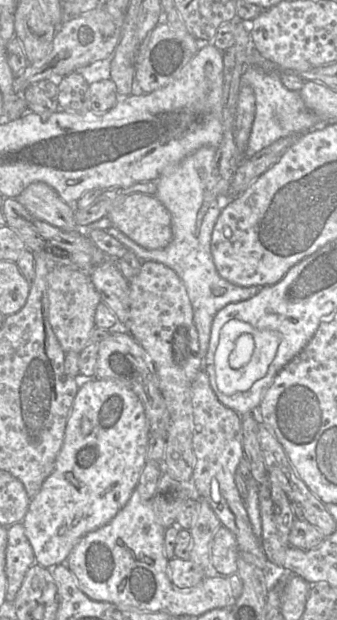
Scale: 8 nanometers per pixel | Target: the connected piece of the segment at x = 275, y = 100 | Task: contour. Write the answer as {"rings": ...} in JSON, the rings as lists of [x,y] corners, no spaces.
{"rings":[[[249,67],[242,76],[242,86],[250,86],[255,94],[256,111],[245,157],[252,157],[273,143],[288,137],[297,137],[321,125],[320,119],[304,103],[299,91],[287,89],[281,82],[279,68],[264,71]]]}

